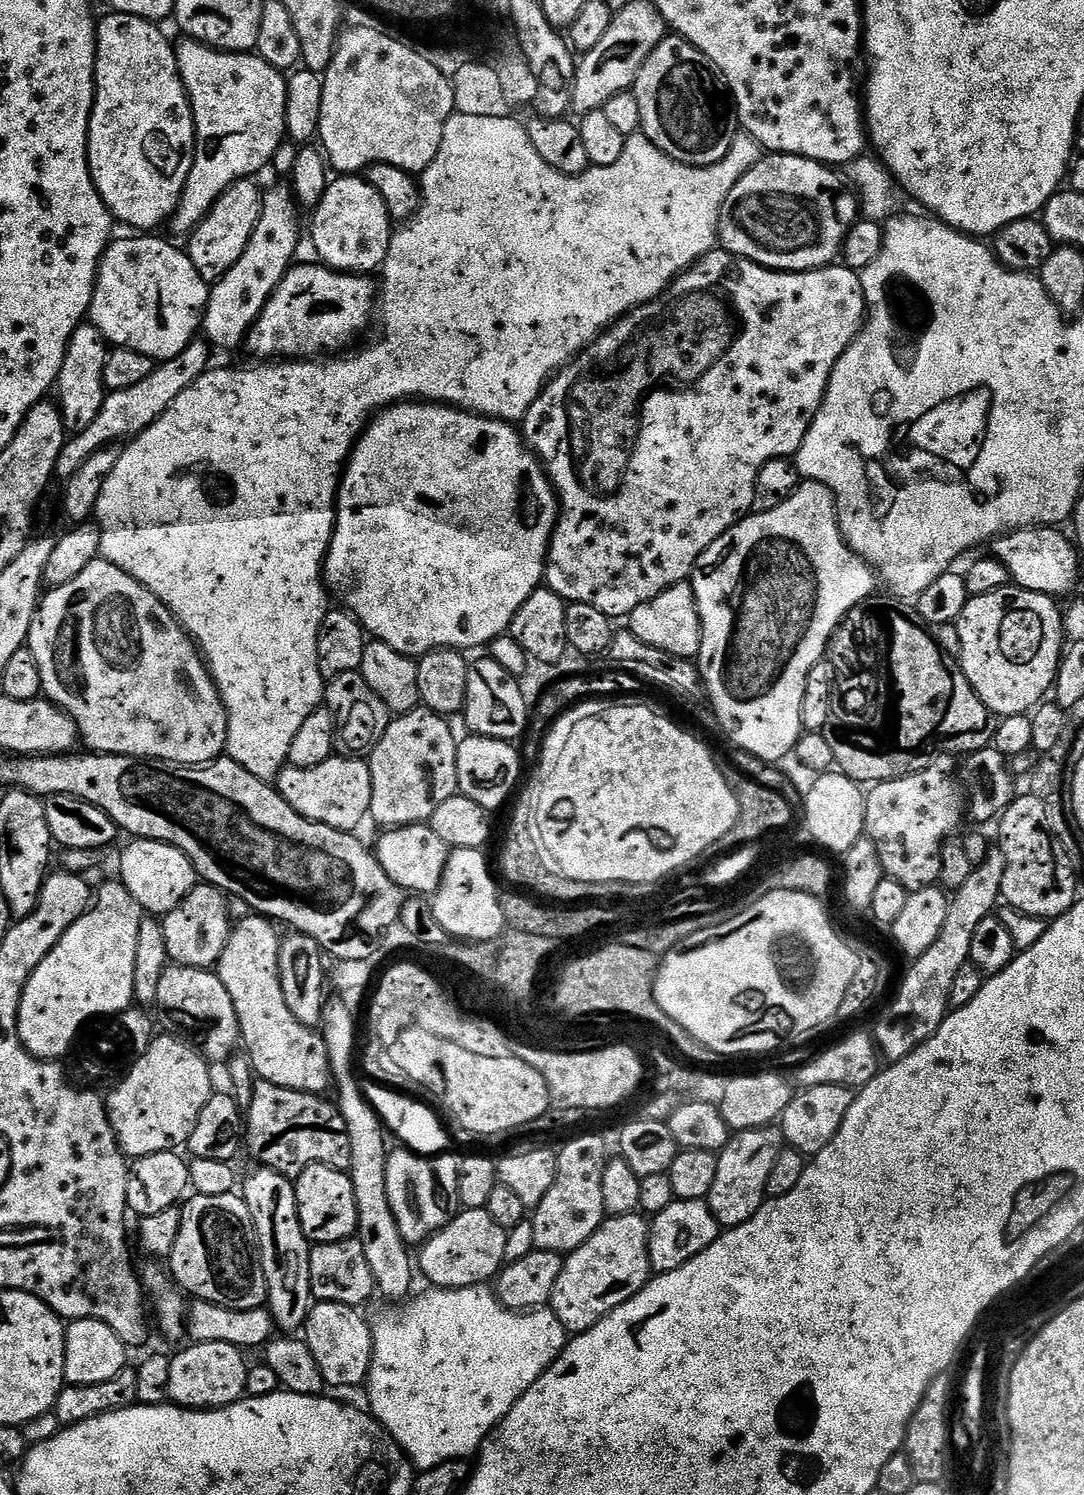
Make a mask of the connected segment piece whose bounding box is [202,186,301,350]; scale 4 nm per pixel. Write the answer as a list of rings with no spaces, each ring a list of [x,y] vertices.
[[[291,187],[272,188],[269,192],[267,189],[263,193],[258,226],[254,230],[254,234],[250,238],[242,258],[238,258],[238,262],[234,262],[234,266],[230,266],[230,270],[221,280],[215,281],[211,285],[208,294],[208,305],[204,311],[202,332],[213,349],[236,348],[239,344],[241,347],[247,341],[248,331],[252,329],[252,325],[255,324],[256,319],[262,314],[266,302],[272,297],[272,291],[278,286],[278,282],[282,282],[282,278],[297,259],[296,247],[300,244],[299,214],[301,215]]]

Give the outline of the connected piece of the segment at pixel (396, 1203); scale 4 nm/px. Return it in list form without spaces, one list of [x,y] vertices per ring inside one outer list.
[[[396,1150],[389,1151],[388,1161],[386,1162],[386,1194],[390,1198],[390,1210],[394,1214],[394,1222],[398,1224],[398,1234],[402,1236],[405,1243],[409,1246],[423,1245],[424,1241],[433,1236],[435,1232],[441,1232],[441,1230],[451,1222],[453,1216],[457,1215],[458,1205],[460,1199],[458,1198],[458,1160],[454,1155],[452,1156],[436,1156],[431,1160],[428,1156],[415,1156],[412,1152],[396,1152]]]

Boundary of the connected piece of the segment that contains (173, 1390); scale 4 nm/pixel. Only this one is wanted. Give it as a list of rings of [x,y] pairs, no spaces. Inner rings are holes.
[[[192,1342],[189,1348],[181,1350],[177,1356],[170,1359],[170,1386],[168,1400],[179,1404],[182,1408],[203,1410],[206,1408],[225,1408],[241,1399],[246,1393],[246,1378],[248,1377],[249,1361],[244,1361],[245,1353],[226,1342]]]

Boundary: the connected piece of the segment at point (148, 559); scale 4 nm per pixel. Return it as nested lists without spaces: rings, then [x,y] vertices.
[[[456,112],[446,122],[446,130],[442,133],[442,146],[438,150],[434,162],[430,162],[430,166],[425,172],[419,173],[420,206],[415,214],[412,215],[411,220],[393,231],[388,257],[384,259],[384,267],[382,269],[384,281],[379,281],[378,284],[378,320],[380,316],[380,328],[382,331],[388,332],[388,337],[385,340],[378,341],[377,344],[368,344],[365,348],[358,349],[353,356],[336,354],[331,358],[288,358],[283,362],[260,362],[257,363],[257,368],[232,369],[213,367],[211,370],[203,372],[189,388],[182,390],[182,394],[178,394],[178,398],[174,398],[172,405],[145,432],[141,432],[139,436],[135,437],[121,451],[118,462],[110,474],[110,478],[106,478],[106,482],[102,486],[102,494],[98,494],[98,502],[96,503],[94,524],[99,529],[100,534],[99,555],[103,559],[109,560],[114,566],[118,566],[118,570],[130,574],[143,588],[150,590],[150,594],[154,594],[154,598],[158,598],[163,602],[166,610],[170,610],[170,614],[176,616],[176,621],[192,637],[200,655],[204,658],[205,664],[208,665],[208,673],[212,675],[216,689],[220,692],[220,702],[224,706],[224,716],[228,719],[227,759],[238,762],[238,766],[250,770],[250,774],[254,774],[260,780],[275,781],[276,775],[280,773],[280,769],[285,767],[288,751],[290,750],[290,742],[294,742],[294,734],[298,734],[299,728],[302,727],[302,722],[306,722],[306,718],[310,718],[310,714],[321,707],[326,681],[324,675],[320,673],[320,667],[318,666],[318,630],[322,626],[322,618],[326,618],[326,614],[330,611],[330,604],[328,604],[330,593],[325,588],[322,579],[324,575],[324,555],[328,552],[328,543],[332,538],[332,527],[336,523],[336,494],[340,491],[340,478],[345,464],[348,463],[349,456],[352,455],[352,450],[355,448],[357,440],[360,439],[360,433],[364,431],[369,419],[375,416],[379,409],[389,408],[392,404],[399,404],[401,402],[431,402],[434,404],[451,404],[452,407],[461,408],[464,412],[474,412],[477,416],[489,416],[491,420],[523,421],[524,415],[530,410],[530,406],[539,398],[541,390],[547,386],[548,381],[560,369],[566,367],[571,360],[575,360],[584,349],[589,348],[607,328],[611,328],[626,313],[634,311],[635,308],[641,308],[643,304],[648,304],[651,300],[656,300],[664,295],[665,290],[687,268],[697,264],[707,252],[713,251],[717,247],[722,206],[726,202],[730,190],[734,190],[736,183],[761,159],[762,149],[760,143],[753,136],[737,134],[732,139],[732,145],[726,154],[726,158],[722,158],[717,164],[711,164],[705,168],[695,168],[689,164],[679,164],[677,160],[670,158],[665,152],[655,148],[648,136],[637,134],[625,139],[622,158],[618,158],[618,162],[614,162],[614,166],[602,166],[601,168],[589,166],[582,174],[567,176],[558,170],[554,170],[554,166],[546,166],[546,161],[538,155],[538,150],[534,150],[534,142],[530,142],[530,134],[527,127],[523,123],[519,124],[516,118],[512,116],[484,118]]]

